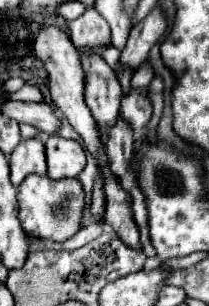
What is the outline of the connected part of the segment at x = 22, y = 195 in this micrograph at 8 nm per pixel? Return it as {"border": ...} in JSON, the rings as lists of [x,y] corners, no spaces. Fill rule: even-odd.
{"border":[[[28,175],[18,185],[18,219],[22,229],[36,239],[52,239],[52,241],[66,241],[80,231],[82,213],[86,207],[84,189],[78,179],[50,179],[40,175]]]}

